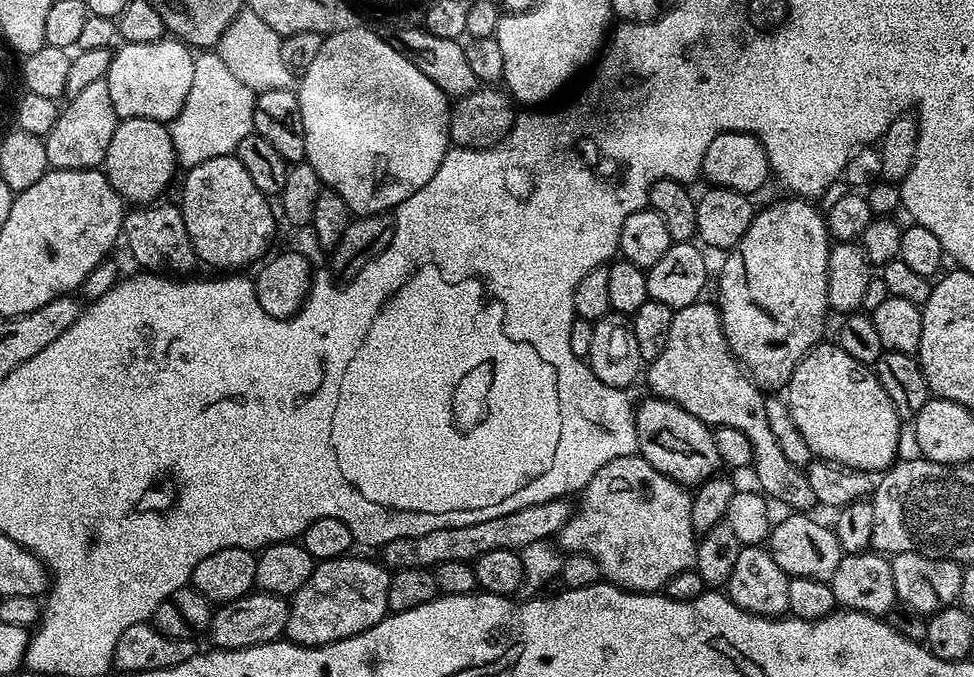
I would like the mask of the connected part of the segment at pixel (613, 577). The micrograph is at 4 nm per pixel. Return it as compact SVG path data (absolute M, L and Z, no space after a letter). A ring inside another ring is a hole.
M639 454L614 458L614 462L606 462L606 466L602 466L602 470L598 470L579 493L572 517L566 526L562 526L558 541L565 553L581 552L594 558L607 583L625 588L627 592L660 592L667 589L674 574L696 567L698 533L692 521L692 497L693 493L685 485L654 470L654 466Z

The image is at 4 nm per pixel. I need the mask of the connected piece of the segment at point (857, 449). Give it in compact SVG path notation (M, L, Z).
M821 342L804 355L788 383L786 401L813 457L873 474L897 463L902 421L894 402L876 372L846 354L839 343Z

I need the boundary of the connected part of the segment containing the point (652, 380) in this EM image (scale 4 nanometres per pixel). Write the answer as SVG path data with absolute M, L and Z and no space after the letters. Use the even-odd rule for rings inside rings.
M700 307L679 308L673 313L665 349L646 370L651 393L657 399L682 406L708 427L740 430L746 434L753 452L766 456L765 393L752 383L730 350L719 309Z

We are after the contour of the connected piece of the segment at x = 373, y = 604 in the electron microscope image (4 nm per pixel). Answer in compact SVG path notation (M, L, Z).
M356 555L319 561L310 578L306 578L306 586L291 597L284 636L293 644L321 648L330 642L362 634L389 615L386 590L390 590L392 572L375 559L363 560Z

